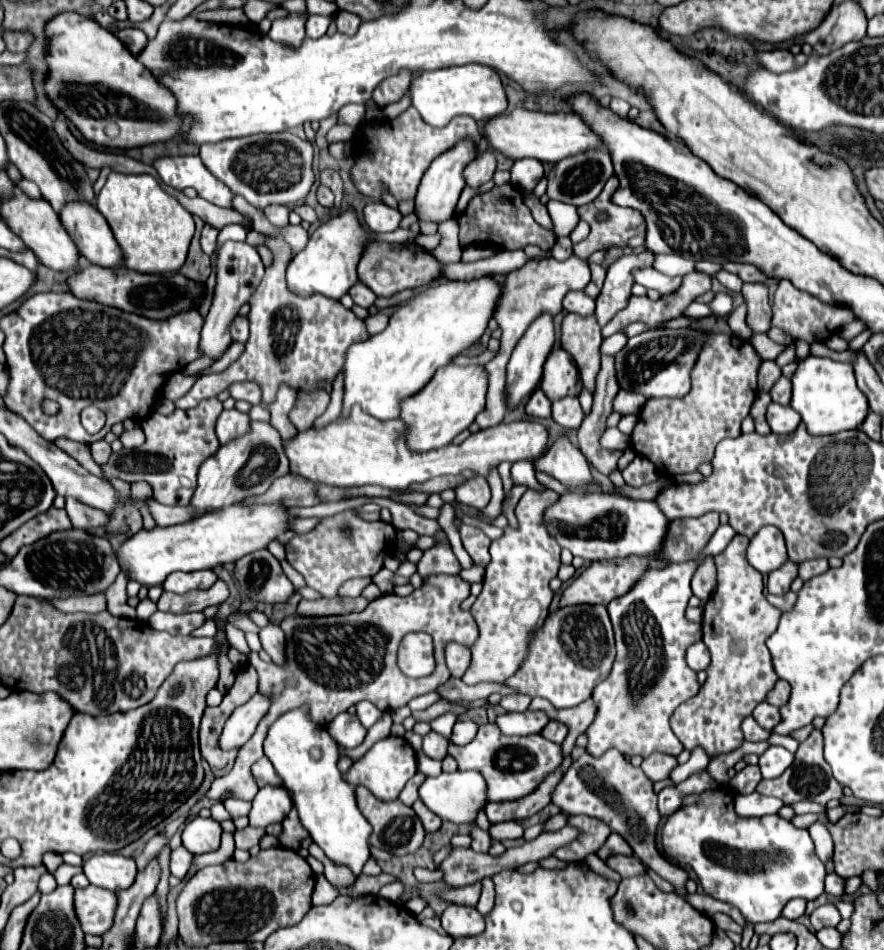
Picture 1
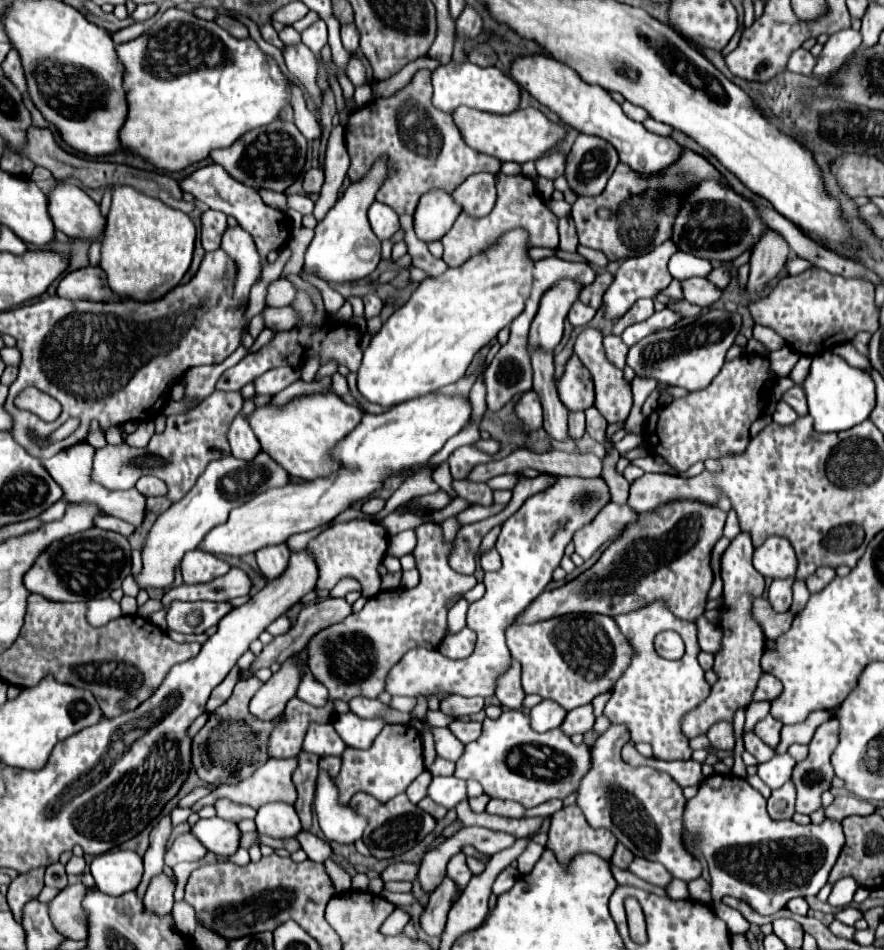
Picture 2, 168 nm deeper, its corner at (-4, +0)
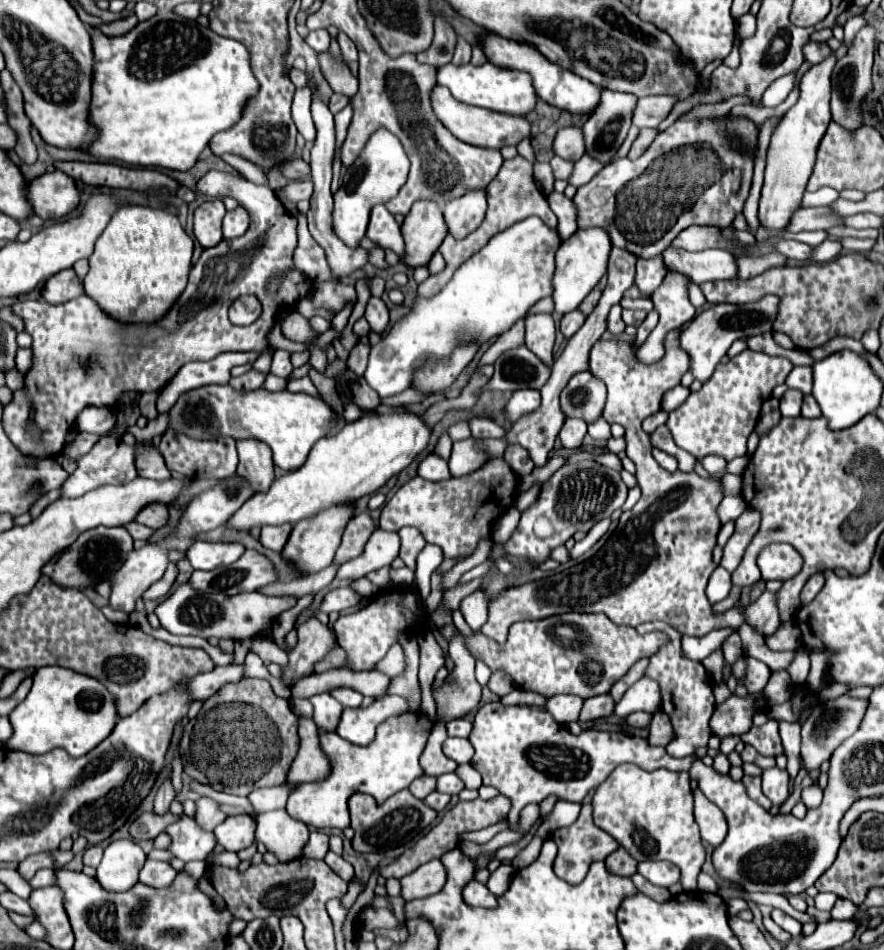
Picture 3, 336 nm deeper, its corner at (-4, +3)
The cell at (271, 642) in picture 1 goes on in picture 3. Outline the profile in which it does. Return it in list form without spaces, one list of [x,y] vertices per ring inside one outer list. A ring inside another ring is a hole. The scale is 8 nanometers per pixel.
[[[329,693],[313,695],[313,697],[309,697],[309,701],[315,707],[315,713],[313,713],[315,723],[319,727],[323,727],[325,731],[335,731],[337,721],[339,721],[341,711],[343,711],[343,707],[339,705],[339,701],[333,699]]]

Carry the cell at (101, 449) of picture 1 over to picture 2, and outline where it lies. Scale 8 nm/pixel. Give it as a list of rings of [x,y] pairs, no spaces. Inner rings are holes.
[[[97,420],[91,422],[91,428],[89,428],[89,436],[85,438],[93,448],[103,448],[107,442],[105,442],[105,434],[101,432],[101,426],[97,424]]]

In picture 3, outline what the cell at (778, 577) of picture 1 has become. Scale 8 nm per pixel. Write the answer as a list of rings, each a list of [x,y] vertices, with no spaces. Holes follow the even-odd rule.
[[[763,591],[763,595],[747,607],[745,621],[753,625],[761,635],[771,635],[781,623],[779,609],[777,609],[777,593]]]

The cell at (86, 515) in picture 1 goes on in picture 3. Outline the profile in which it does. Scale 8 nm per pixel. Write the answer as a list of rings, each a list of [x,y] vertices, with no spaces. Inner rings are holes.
[[[135,521],[125,523],[123,527],[129,531],[129,535],[131,535],[133,539],[147,539],[147,537],[153,533],[153,529],[149,529],[149,527],[145,527],[145,525],[139,525],[139,523],[135,523]]]

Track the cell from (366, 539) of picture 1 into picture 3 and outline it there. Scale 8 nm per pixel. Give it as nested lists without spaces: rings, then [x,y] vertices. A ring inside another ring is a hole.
[[[359,513],[351,517],[343,531],[343,541],[341,541],[341,547],[337,549],[333,563],[343,565],[345,561],[359,557],[365,549],[365,543],[373,535],[373,531],[375,531],[375,523],[369,513]]]

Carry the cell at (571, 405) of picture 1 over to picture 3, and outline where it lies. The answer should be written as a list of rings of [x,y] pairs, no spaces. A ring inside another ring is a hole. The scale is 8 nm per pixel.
[[[565,419],[559,439],[561,439],[563,447],[575,449],[575,447],[581,447],[585,435],[587,435],[587,423],[583,419]]]

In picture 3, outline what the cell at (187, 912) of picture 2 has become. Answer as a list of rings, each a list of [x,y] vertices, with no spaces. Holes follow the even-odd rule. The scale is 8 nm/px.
[[[189,861],[189,863],[185,863],[185,867],[181,871],[189,873],[193,879],[197,879],[197,877],[203,877],[205,869],[207,869],[205,861]]]

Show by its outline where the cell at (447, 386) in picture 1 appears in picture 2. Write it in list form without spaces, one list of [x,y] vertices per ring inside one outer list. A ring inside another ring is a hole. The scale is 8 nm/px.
[[[425,394],[401,402],[383,414],[363,414],[359,426],[349,432],[349,436],[339,440],[337,446],[333,446],[331,458],[341,464],[333,476],[321,476],[321,480],[307,482],[289,482],[281,488],[261,492],[247,504],[233,508],[227,522],[215,526],[199,544],[199,550],[211,554],[245,556],[267,544],[281,544],[291,534],[307,532],[331,522],[351,504],[369,498],[395,472],[425,464],[451,436],[463,430],[469,416],[471,404],[467,398],[449,398],[441,394]]]

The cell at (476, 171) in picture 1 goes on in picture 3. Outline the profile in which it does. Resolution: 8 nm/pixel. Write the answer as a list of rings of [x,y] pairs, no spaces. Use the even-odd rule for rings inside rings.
[[[469,189],[465,195],[449,199],[445,203],[445,223],[449,233],[455,237],[465,237],[477,229],[487,211],[487,193],[485,189]]]

